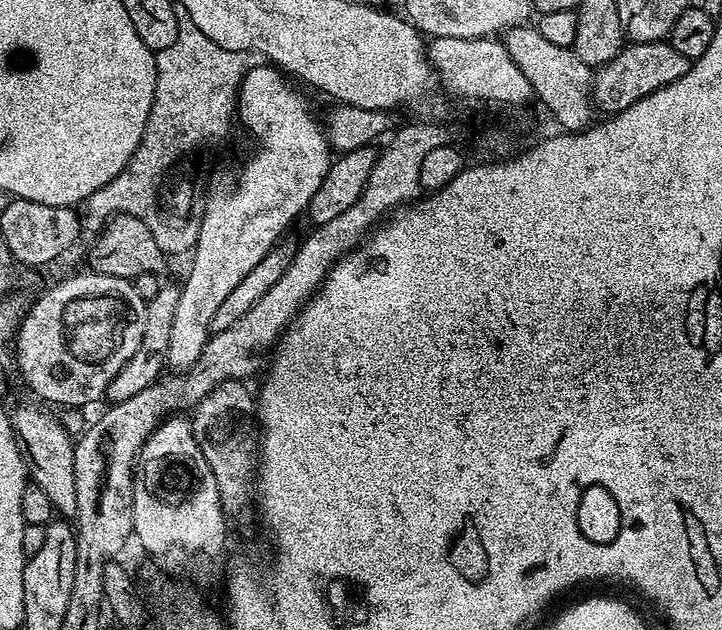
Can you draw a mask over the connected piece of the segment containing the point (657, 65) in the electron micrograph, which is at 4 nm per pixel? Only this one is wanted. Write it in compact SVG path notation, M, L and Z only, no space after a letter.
M663 40L658 42L642 42L641 44L625 43L624 49L615 58L603 64L601 68L595 69L592 78L593 105L599 111L601 108L604 114L615 114L626 110L630 106L634 106L634 102L654 94L654 90L658 90L662 86L670 86L670 82L682 78L682 74L686 74L690 70L691 65L692 61L686 58L686 54L678 54L678 50L674 50L672 44Z

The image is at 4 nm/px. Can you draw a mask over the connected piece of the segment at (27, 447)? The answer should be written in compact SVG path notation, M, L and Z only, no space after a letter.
M20 404L16 409L14 407L11 409L12 429L16 435L16 443L20 445L20 454L24 457L26 472L31 483L42 486L42 490L50 498L53 509L61 517L72 518L76 514L74 440L63 423L57 417L55 420L47 412L49 411L47 407L36 404Z

